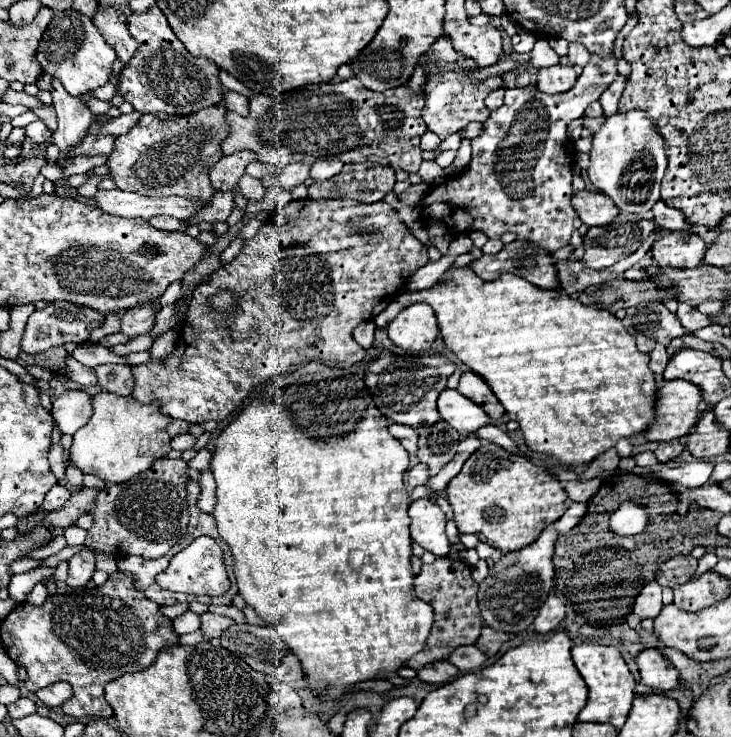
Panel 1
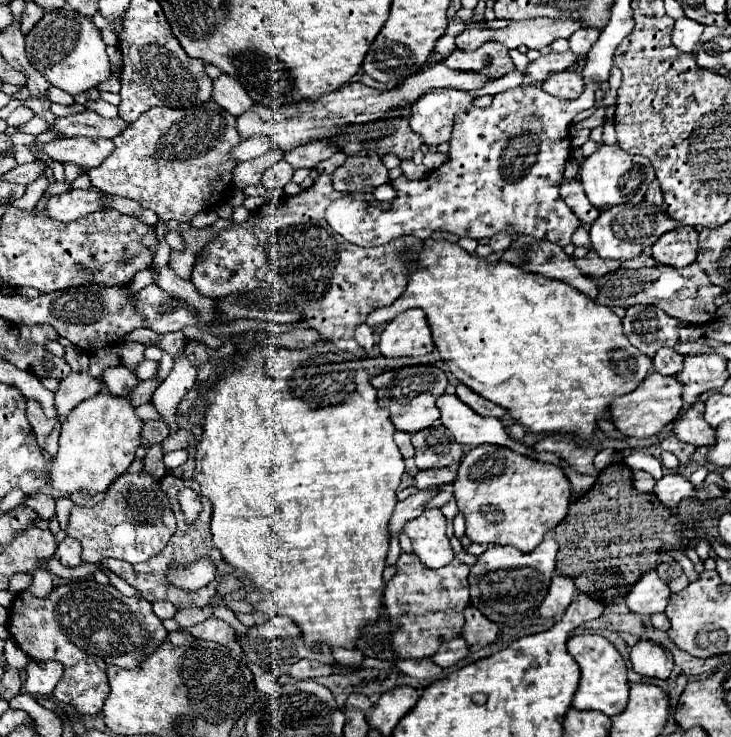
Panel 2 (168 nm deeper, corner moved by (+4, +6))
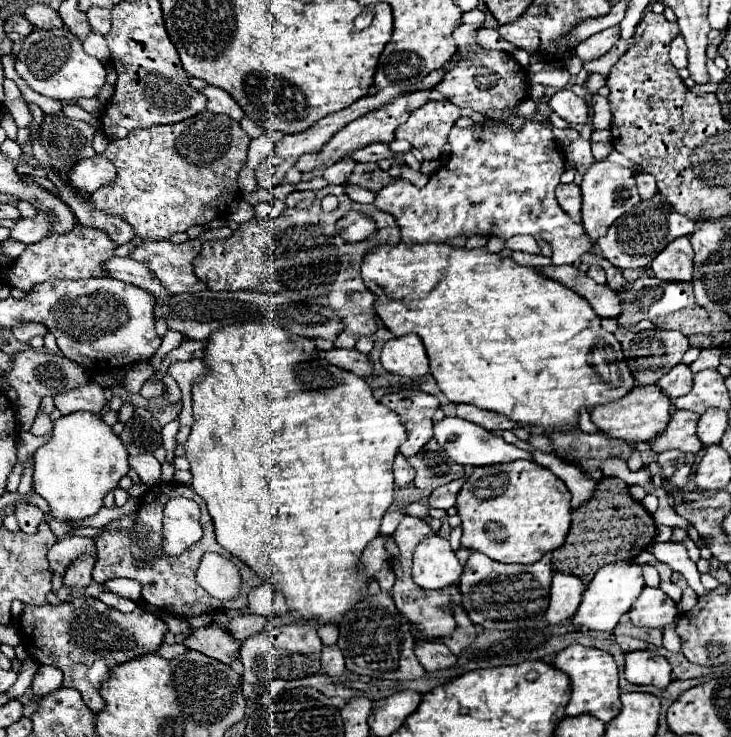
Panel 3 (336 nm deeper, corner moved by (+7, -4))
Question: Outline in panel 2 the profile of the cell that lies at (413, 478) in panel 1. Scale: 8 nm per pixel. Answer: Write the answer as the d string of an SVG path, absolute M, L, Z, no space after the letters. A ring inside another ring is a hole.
M429 468L429 470L419 470L413 476L413 484L415 488L433 488L445 482L453 482L455 480L455 472L451 472L449 468Z

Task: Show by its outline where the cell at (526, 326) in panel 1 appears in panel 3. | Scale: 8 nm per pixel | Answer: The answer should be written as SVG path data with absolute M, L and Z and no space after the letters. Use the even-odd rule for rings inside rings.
M434 242L382 244L382 246L376 246L366 252L366 256L362 260L362 280L372 290L372 294L376 294L376 302L374 302L376 314L382 318L384 326L390 332L394 332L394 336L406 336L410 332L420 336L420 340L424 342L426 354L430 358L430 374L434 376L434 380L438 382L438 386L446 394L446 398L454 404L472 404L472 406L478 406L484 410L494 410L498 414L508 416L510 420L514 420L520 426L564 426L564 424L576 426L580 408L618 400L636 386L636 382L626 366L626 360L622 360L622 354L620 354L622 350L620 350L618 340L610 332L602 330L600 316L590 308L590 304L574 290L540 274L540 270L528 268L528 266L518 266L510 256L492 254L484 246L468 250L468 248L454 248L448 244L434 244Z

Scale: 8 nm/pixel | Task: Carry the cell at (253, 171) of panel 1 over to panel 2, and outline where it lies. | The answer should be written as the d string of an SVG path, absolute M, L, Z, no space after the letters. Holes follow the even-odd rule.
M279 160L275 166L265 170L263 182L261 182L265 186L265 190L267 190L265 196L269 200L279 200L283 196L285 184L291 182L291 176L293 176L293 168L285 160Z

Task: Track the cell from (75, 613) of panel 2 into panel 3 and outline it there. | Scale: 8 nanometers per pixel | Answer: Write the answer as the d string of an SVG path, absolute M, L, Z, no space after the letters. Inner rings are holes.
M82 596L56 606L26 604L20 616L20 634L28 656L38 664L58 666L64 672L64 686L76 688L92 712L100 712L104 708L104 700L98 690L100 682L108 678L110 668L156 652L166 632L166 622L142 608L122 614L94 598L86 600Z

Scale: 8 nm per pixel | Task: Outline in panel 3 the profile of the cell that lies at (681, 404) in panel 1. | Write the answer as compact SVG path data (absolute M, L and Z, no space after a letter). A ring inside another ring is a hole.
M656 384L636 386L626 398L618 398L618 402L608 402L606 406L594 406L594 410L590 410L590 418L596 424L596 428L608 436L622 438L628 444L650 442L650 438L662 432L670 420L670 400L658 390Z

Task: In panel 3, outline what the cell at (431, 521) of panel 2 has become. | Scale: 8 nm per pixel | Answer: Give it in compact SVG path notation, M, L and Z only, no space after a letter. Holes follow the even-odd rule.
M430 536L414 550L412 578L426 590L440 590L458 584L462 570L464 568L450 548L450 542L442 536Z

